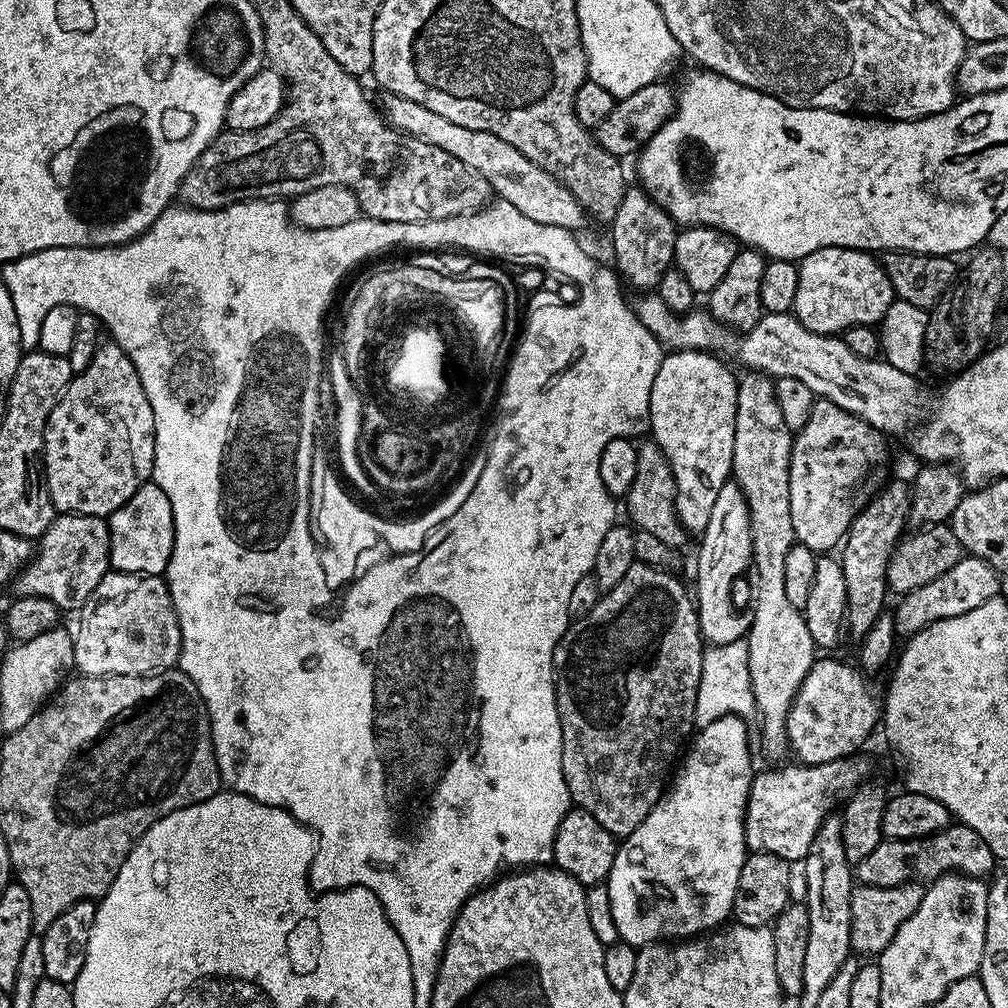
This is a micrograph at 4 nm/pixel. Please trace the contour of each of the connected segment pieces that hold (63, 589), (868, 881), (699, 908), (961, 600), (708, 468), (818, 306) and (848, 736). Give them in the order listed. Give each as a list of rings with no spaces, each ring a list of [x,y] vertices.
[[[57,515],[38,540],[38,551],[14,581],[16,596],[50,598],[65,613],[75,613],[94,594],[94,586],[110,571],[110,530],[102,516]]]
[[[952,822],[940,832],[922,836],[919,840],[881,840],[874,850],[870,850],[870,854],[866,854],[866,858],[862,858],[860,864],[855,865],[854,876],[860,884],[866,886],[902,886],[931,882],[949,874],[988,878],[997,871],[996,867],[998,861],[990,846],[986,846],[986,842],[982,842],[982,838],[970,830],[970,826]]]
[[[723,716],[703,725],[691,737],[682,756],[684,765],[675,769],[654,810],[650,810],[642,826],[623,837],[617,847],[606,887],[610,894],[610,910],[614,910],[614,926],[618,926],[623,943],[639,950],[645,944],[668,942],[673,938],[696,938],[721,927],[732,916],[738,874],[742,874],[742,866],[749,855],[744,815],[754,767],[748,728],[744,724],[747,724],[745,717]]]
[[[965,554],[958,563],[950,566],[950,570],[946,570],[946,574],[942,574],[942,578],[934,578],[934,582],[926,582],[926,586],[918,586],[913,592],[899,597],[900,605],[894,611],[896,635],[907,638],[936,620],[966,614],[966,610],[974,610],[982,606],[982,602],[990,602],[998,595],[1001,595],[1000,576],[996,570],[985,560]]]
[[[669,351],[654,374],[654,386],[650,386],[648,428],[674,470],[676,513],[689,534],[706,530],[718,490],[732,476],[738,376],[720,360],[711,352]]]
[[[823,248],[805,256],[798,264],[798,294],[794,294],[792,312],[796,320],[814,334],[834,336],[853,326],[876,326],[890,308],[894,293],[886,278],[883,263],[873,253],[858,248]]]
[[[817,658],[788,711],[786,734],[791,755],[801,764],[825,764],[857,755],[882,720],[882,704],[855,663]]]

